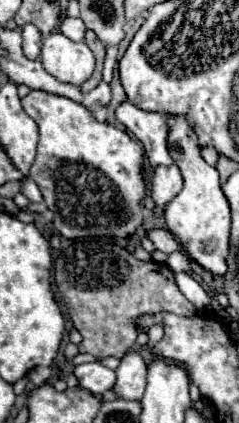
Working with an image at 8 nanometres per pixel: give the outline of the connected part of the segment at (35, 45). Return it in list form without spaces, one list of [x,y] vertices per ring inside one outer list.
[[[24,25],[22,27],[22,49],[24,49],[24,55],[28,59],[38,59],[40,57],[40,51],[42,51],[42,35],[38,33],[38,27],[36,25]]]

